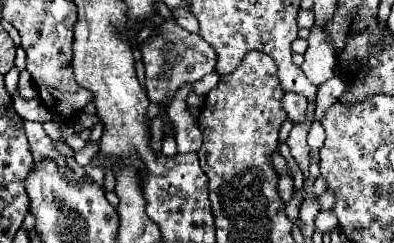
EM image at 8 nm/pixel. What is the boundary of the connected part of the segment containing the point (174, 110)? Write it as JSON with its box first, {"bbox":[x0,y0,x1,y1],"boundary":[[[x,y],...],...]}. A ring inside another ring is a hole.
{"bbox":[166,85,202,153],"boundary":[[[184,85],[176,93],[176,97],[170,101],[170,105],[166,107],[168,119],[172,119],[172,123],[174,123],[178,153],[198,151],[202,145],[202,131],[200,131],[198,119],[190,113],[190,107],[184,101],[188,93],[190,93],[190,85]]]}

